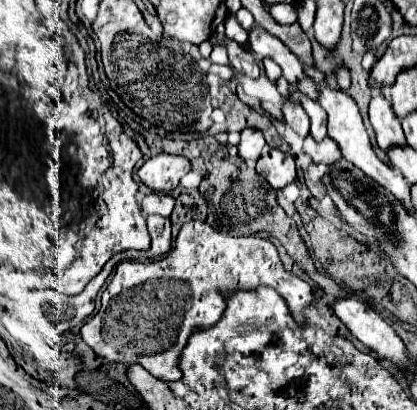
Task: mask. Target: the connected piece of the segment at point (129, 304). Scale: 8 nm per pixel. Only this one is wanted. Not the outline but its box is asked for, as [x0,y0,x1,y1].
[81,220,317,382]

